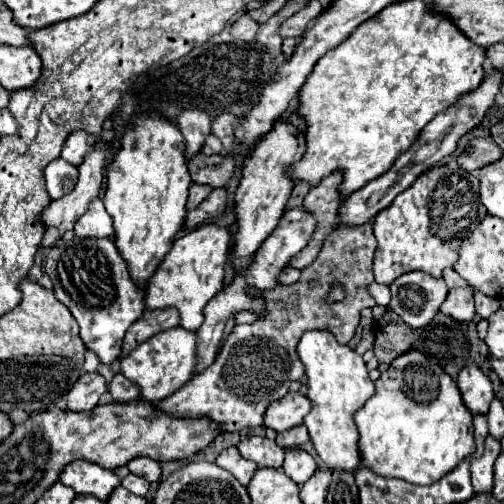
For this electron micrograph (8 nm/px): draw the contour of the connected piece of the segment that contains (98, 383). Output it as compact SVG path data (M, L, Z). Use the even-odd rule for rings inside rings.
M84 372L68 392L68 410L92 410L106 392L106 380L98 372Z

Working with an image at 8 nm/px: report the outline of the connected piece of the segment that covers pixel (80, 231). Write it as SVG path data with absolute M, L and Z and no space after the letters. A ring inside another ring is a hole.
M96 198L94 204L90 204L86 216L82 216L78 220L78 226L74 228L74 234L78 238L106 238L106 236L114 234L110 214L106 212L100 198Z

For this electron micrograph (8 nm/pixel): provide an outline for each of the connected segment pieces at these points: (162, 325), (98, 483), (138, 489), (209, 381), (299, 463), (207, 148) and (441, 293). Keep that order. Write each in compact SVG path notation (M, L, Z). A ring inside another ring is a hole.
M164 308L164 310L144 310L142 318L132 324L124 336L124 344L122 344L122 358L126 354L130 354L138 344L142 344L144 340L152 338L154 334L174 328L180 324L180 312L176 308Z
M74 460L62 470L60 482L70 486L76 494L92 494L100 500L108 500L110 492L120 484L120 478L94 462Z
M128 474L122 480L122 486L126 490L130 490L132 494L136 494L136 496L146 496L148 490L150 490L150 482L148 480L142 480L142 476L136 476L136 474Z
M372 220L360 226L340 224L324 240L318 258L302 270L298 282L290 286L280 284L274 288L274 292L264 292L268 310L266 320L234 326L214 364L196 374L188 384L156 406L174 416L208 416L216 420L224 432L262 426L266 408L272 404L272 400L286 396L290 382L304 376L304 368L296 352L300 336L308 330L328 330L340 344L348 344L358 328L360 310L376 306L366 290L366 286L374 282L374 250L376 238L372 232ZM336 282L344 288L346 298L340 302L328 302L328 294Z
M288 448L288 450L286 450L286 460L284 460L284 464L282 464L282 470L284 470L298 486L302 486L302 484L312 476L312 472L314 472L316 468L318 468L318 466L316 466L314 458L312 458L306 450L302 450L302 448Z
M210 134L208 138L206 138L206 142L204 142L204 146L202 146L202 152L204 154L220 154L222 152L222 142L220 142L220 138L218 136L214 136L214 134Z
M426 272L402 274L392 282L390 290L392 300L388 310L396 312L412 328L430 324L440 304L448 296L446 282L442 278L432 278Z

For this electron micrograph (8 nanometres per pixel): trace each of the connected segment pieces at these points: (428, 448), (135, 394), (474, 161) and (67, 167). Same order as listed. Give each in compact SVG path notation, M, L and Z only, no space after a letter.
M410 348L410 352L404 352L390 362L388 370L376 380L376 394L354 416L354 422L360 430L358 446L362 452L362 464L380 476L402 478L420 486L428 486L440 480L446 472L454 470L454 464L460 464L474 452L472 414L488 412L492 398L492 382L478 364L468 364L466 368L462 368L456 384L440 366L432 366L428 358L418 352L418 348Z
M120 372L114 374L108 392L110 392L110 396L112 396L114 402L130 402L130 400L140 398L140 390L138 390L138 386L134 386L132 380L126 380Z
M474 138L470 142L470 152L462 152L458 158L458 164L462 170L466 172L478 172L480 168L484 168L486 164L494 164L502 158L502 150L498 148L498 144L494 144L488 138Z
M58 158L58 160L52 160L50 166L46 166L44 178L46 178L48 194L52 196L52 200L56 200L74 190L74 184L78 182L78 168L70 162Z

